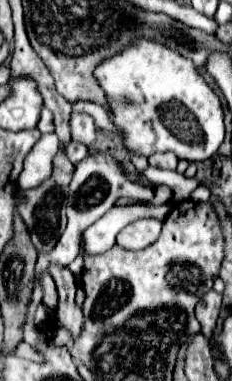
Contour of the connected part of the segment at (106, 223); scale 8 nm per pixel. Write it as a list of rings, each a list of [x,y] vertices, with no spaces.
[[[125,205],[125,207],[113,207],[109,209],[101,219],[97,219],[87,231],[83,233],[85,239],[85,251],[95,255],[95,253],[105,253],[115,245],[117,233],[129,225],[135,219],[141,217],[155,217],[155,219],[165,219],[169,211],[169,205],[163,207],[145,207],[145,205]]]

